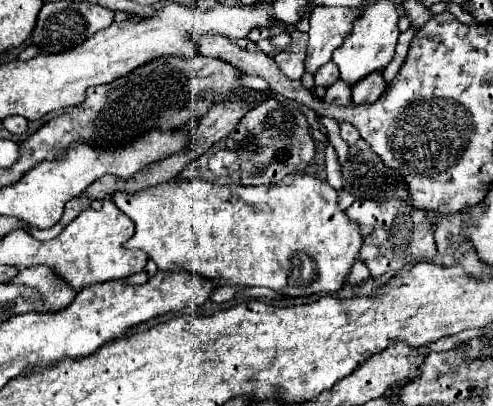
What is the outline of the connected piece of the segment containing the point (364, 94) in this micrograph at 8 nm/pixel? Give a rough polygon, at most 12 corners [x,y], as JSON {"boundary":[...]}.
{"boundary":[[372,72],[352,86],[352,102],[374,104],[386,82]]}

